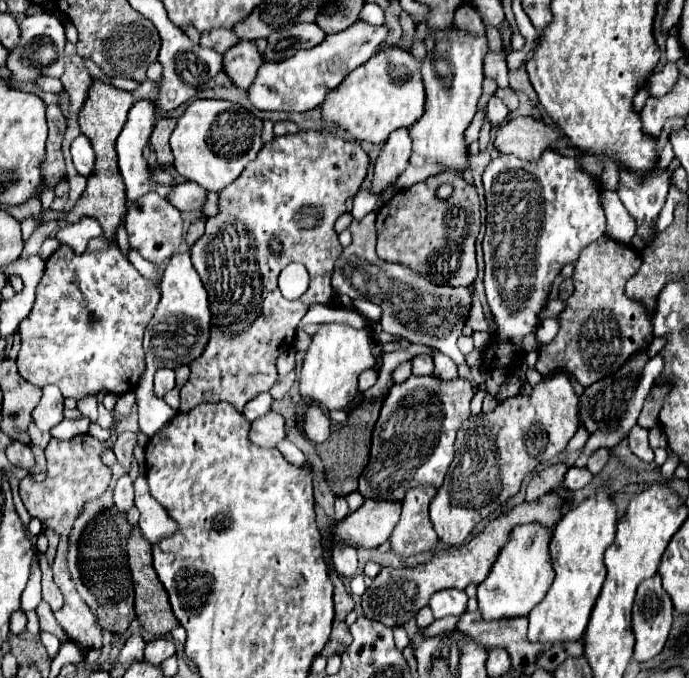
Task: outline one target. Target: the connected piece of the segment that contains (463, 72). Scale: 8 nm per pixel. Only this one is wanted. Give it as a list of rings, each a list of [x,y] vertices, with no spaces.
[[[453,26],[449,36],[435,42],[433,50],[421,60],[425,114],[409,128],[409,136],[413,140],[413,166],[443,164],[447,170],[465,170],[467,148],[463,144],[463,132],[477,112],[477,102],[483,92],[483,58],[487,52],[489,46],[485,36],[473,36],[467,30]]]

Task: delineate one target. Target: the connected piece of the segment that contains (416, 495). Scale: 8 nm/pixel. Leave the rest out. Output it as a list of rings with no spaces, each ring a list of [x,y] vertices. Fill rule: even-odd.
[[[417,486],[403,498],[401,520],[391,534],[391,548],[401,556],[431,550],[437,544],[437,534],[429,520],[429,502],[435,486]]]

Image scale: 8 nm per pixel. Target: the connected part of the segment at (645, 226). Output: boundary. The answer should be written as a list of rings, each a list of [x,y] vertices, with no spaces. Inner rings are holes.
[[[621,170],[621,188],[617,188],[617,194],[637,220],[637,234],[647,242],[653,240],[653,222],[665,204],[669,180],[671,174],[667,170],[663,170],[661,174],[647,174],[645,178],[637,178],[637,174]]]

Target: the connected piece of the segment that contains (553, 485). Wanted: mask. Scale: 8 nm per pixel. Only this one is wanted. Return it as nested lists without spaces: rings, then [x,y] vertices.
[[[551,464],[551,466],[539,470],[537,474],[533,474],[533,478],[527,486],[525,500],[533,502],[535,498],[541,498],[543,494],[547,494],[551,490],[557,490],[561,486],[561,480],[563,480],[565,472],[567,472],[565,464]]]

